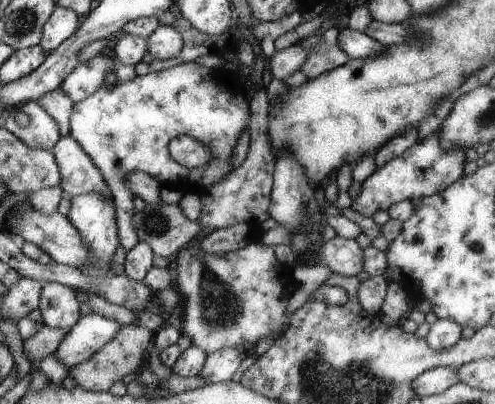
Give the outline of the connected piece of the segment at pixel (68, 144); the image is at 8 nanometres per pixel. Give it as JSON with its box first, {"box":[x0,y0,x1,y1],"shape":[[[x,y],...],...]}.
{"box":[50,134,110,197],"shape":[[[71,134],[61,136],[50,151],[61,170],[60,186],[66,197],[81,194],[110,195],[103,174]]]}

